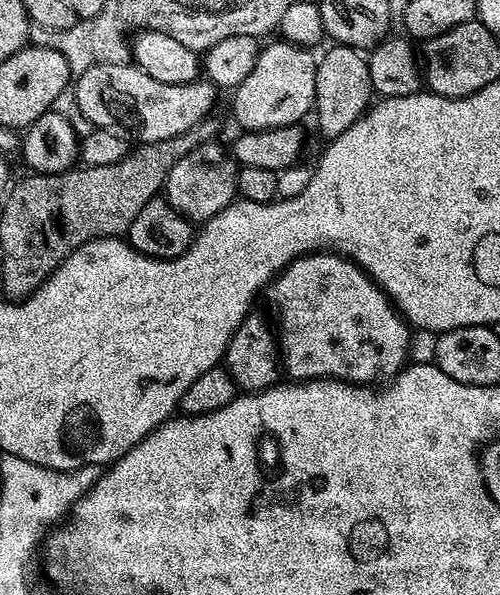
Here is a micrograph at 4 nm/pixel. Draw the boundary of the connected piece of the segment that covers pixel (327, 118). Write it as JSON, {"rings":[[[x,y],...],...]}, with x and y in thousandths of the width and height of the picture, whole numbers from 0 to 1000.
{"rings":[[[668,74],[648,94],[634,103],[632,155],[628,171],[628,197],[636,215],[652,235],[676,230],[730,193],[740,161],[748,153],[742,145],[736,103],[714,82],[692,76]]]}

